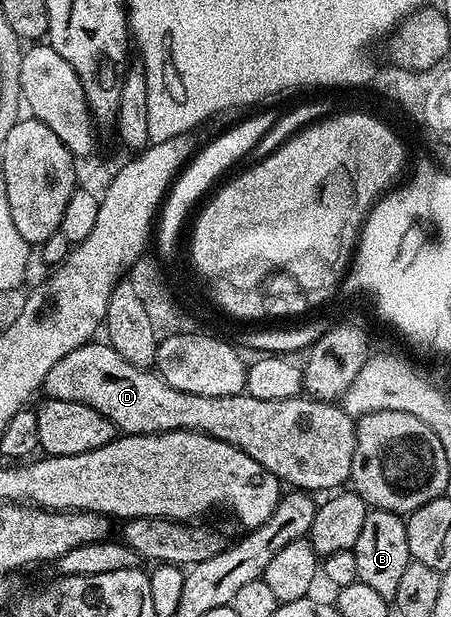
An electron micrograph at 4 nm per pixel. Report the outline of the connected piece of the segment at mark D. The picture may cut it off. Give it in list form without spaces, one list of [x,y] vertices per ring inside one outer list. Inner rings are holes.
[[[97,342],[85,343],[67,353],[63,361],[55,361],[55,365],[51,365],[43,384],[44,394],[48,398],[91,405],[95,413],[103,413],[103,417],[111,420],[118,432],[126,435],[158,435],[164,431],[198,431],[210,435],[247,453],[247,457],[259,461],[263,469],[293,489],[329,493],[344,488],[350,482],[351,461],[355,455],[355,419],[336,402],[312,397],[259,401],[259,397],[244,393],[227,397],[199,397],[195,393],[183,393],[167,385],[167,381],[156,370],[136,367],[121,357],[108,342]]]

